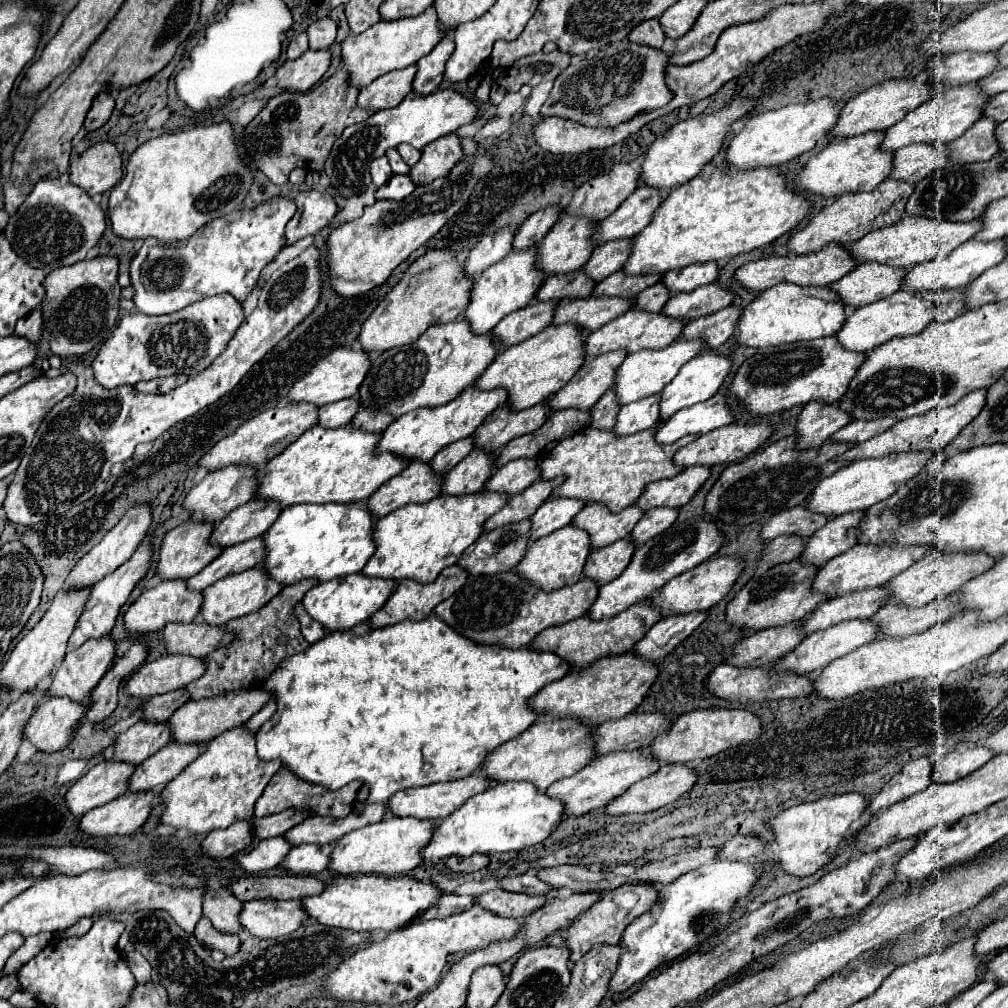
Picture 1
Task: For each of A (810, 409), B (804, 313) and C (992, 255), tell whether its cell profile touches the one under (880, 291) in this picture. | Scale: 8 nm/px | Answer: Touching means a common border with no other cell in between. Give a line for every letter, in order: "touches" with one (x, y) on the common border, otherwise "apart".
A: apart
B: touches (840, 296)
C: touches (904, 279)

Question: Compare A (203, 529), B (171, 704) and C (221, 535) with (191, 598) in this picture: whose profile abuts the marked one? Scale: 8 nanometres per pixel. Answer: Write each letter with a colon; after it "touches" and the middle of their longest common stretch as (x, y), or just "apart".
A: touches (174, 579)
B: apart
C: apart

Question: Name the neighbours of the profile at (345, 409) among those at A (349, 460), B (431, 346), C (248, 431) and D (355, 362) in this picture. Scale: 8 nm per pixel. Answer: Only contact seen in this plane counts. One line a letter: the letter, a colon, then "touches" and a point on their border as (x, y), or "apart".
A: touches (333, 427)
B: touches (358, 400)
C: touches (318, 415)
D: touches (337, 401)

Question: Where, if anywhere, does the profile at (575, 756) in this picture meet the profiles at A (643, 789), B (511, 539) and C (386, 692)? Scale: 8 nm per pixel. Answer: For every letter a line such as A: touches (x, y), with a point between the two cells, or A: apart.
A: apart
B: apart
C: touches (509, 740)

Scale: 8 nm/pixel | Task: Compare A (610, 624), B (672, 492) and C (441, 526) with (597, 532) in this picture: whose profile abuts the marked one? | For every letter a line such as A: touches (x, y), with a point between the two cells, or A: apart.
A: apart
B: touches (640, 507)
C: apart

